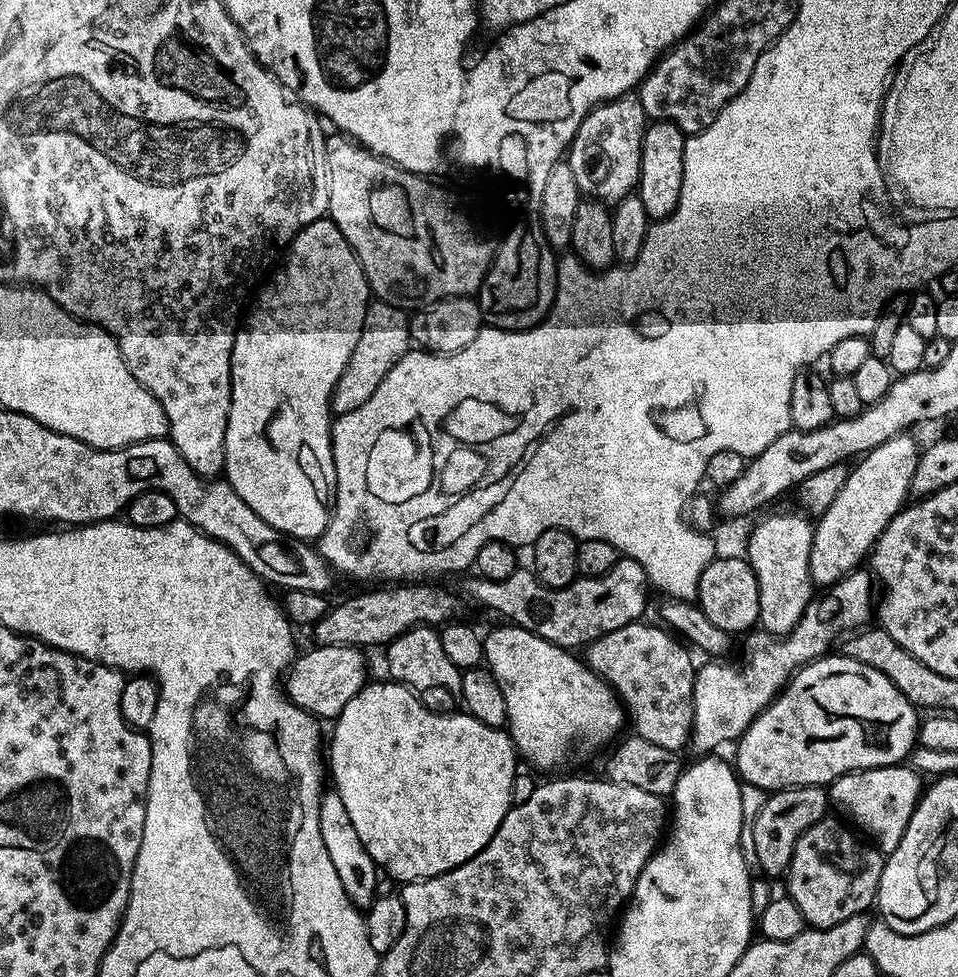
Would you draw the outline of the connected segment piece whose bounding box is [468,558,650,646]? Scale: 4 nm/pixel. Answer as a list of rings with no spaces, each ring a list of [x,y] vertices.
[[[627,558],[617,559],[616,565],[606,574],[601,576],[589,576],[587,578],[578,578],[572,584],[567,584],[565,588],[548,588],[542,584],[536,577],[535,572],[531,570],[517,570],[510,574],[510,578],[501,580],[486,580],[475,578],[468,584],[468,592],[484,607],[492,612],[497,612],[500,616],[505,616],[505,621],[513,625],[530,630],[535,636],[541,636],[551,642],[561,646],[573,646],[572,644],[581,644],[587,646],[599,636],[610,634],[610,630],[618,630],[627,624],[637,623],[644,612],[644,607],[648,604],[648,592],[650,585],[648,576],[644,572],[643,566],[637,560]]]

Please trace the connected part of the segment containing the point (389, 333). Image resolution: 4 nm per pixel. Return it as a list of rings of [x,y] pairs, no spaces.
[[[383,298],[373,299],[369,303],[354,354],[350,354],[350,362],[346,362],[346,370],[342,370],[342,378],[338,378],[332,391],[332,410],[336,416],[350,414],[350,410],[358,410],[358,406],[363,406],[374,390],[378,390],[382,378],[386,378],[386,374],[390,374],[392,367],[410,350],[410,316],[400,308],[403,307],[399,303]]]

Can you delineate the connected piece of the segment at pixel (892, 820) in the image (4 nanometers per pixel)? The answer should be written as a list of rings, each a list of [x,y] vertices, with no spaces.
[[[903,763],[863,768],[831,781],[829,799],[835,807],[839,806],[851,823],[856,822],[866,832],[864,834],[881,853],[887,854],[897,848],[909,818],[913,816],[924,789],[924,782],[920,779],[921,775],[912,766]]]

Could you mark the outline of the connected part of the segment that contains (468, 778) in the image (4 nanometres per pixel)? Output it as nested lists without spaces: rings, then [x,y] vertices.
[[[365,683],[364,689],[358,694],[354,694],[354,698],[350,698],[350,702],[346,702],[346,706],[340,711],[340,715],[335,717],[336,729],[332,732],[332,749],[329,752],[327,749],[326,760],[327,763],[328,760],[332,763],[332,776],[336,779],[334,790],[342,798],[343,804],[346,805],[346,811],[350,813],[350,822],[354,822],[354,830],[358,830],[358,838],[362,838],[362,846],[366,846],[370,858],[374,858],[376,867],[383,870],[387,875],[389,872],[394,879],[400,880],[399,882],[425,880],[462,866],[462,862],[474,858],[474,854],[482,851],[485,845],[490,842],[490,838],[494,838],[498,826],[502,826],[502,818],[506,818],[509,808],[513,805],[512,783],[518,771],[518,765],[516,765],[518,753],[511,735],[504,728],[486,726],[482,722],[478,722],[478,718],[468,715],[467,711],[464,710],[459,710],[460,712],[435,712],[434,709],[427,708],[416,697],[419,695],[413,689],[404,684],[387,683]]]

